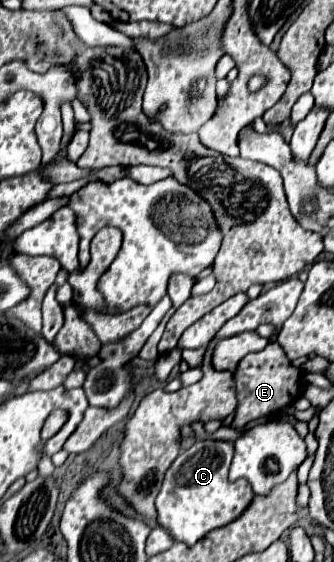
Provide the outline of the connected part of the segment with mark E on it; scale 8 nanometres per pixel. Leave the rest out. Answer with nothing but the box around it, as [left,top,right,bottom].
[231,342,305,429]

